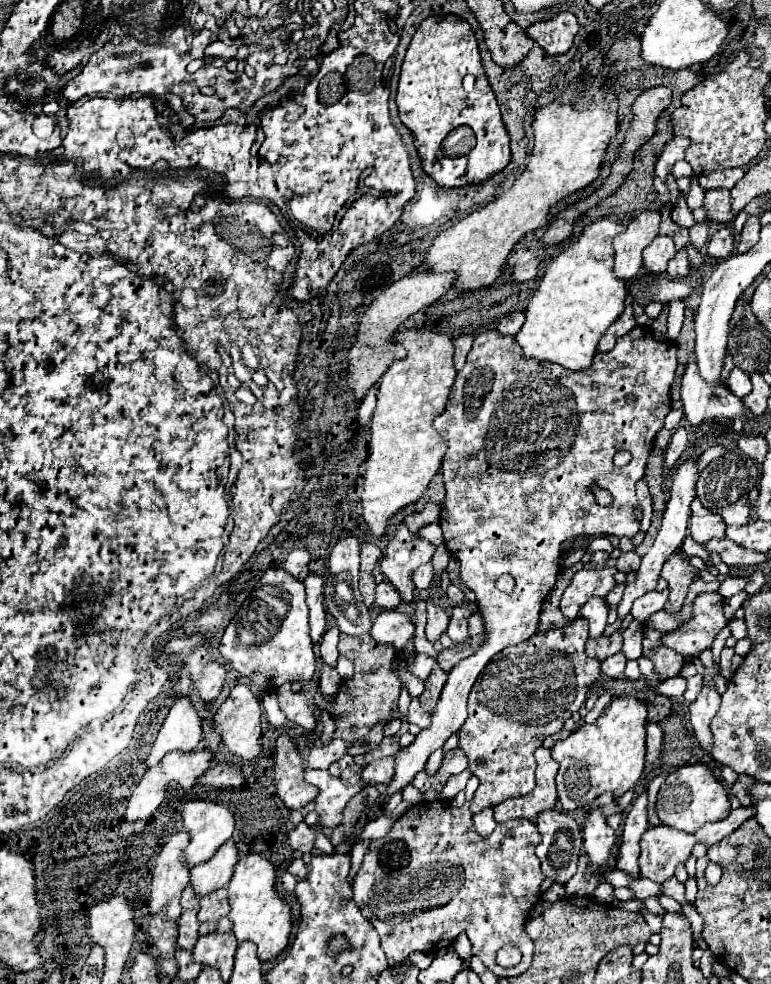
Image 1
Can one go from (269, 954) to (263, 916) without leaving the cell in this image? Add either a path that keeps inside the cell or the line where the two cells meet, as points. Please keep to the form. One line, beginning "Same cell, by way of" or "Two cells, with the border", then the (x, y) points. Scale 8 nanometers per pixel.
Same cell, by way of (266, 936)

